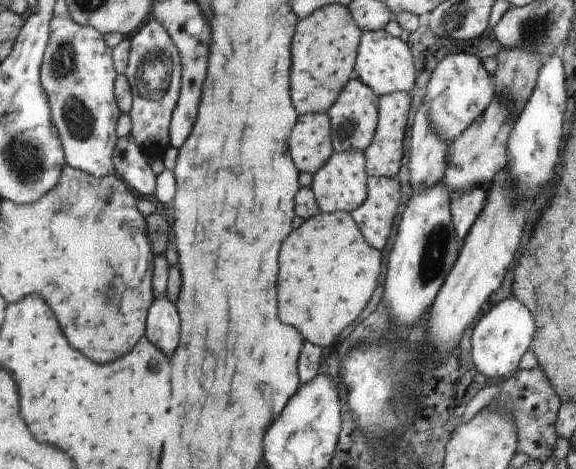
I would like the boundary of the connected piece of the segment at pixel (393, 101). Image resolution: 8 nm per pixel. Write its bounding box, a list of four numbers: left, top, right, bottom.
[364,92,411,178]

